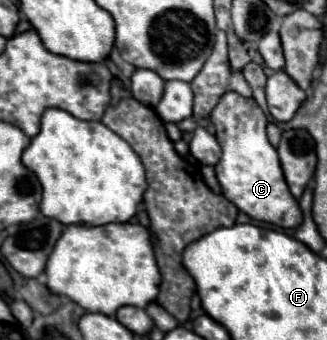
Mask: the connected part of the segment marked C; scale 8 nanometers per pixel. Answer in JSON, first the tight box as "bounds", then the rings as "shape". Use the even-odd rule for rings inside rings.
{"bounds":[208,93,302,229],"shape":[[[224,93],[208,115],[208,121],[214,125],[216,139],[222,147],[222,157],[216,165],[222,195],[256,221],[266,221],[284,229],[298,227],[302,223],[302,209],[290,195],[278,153],[266,137],[266,115],[256,99],[246,99],[238,93]]]}

